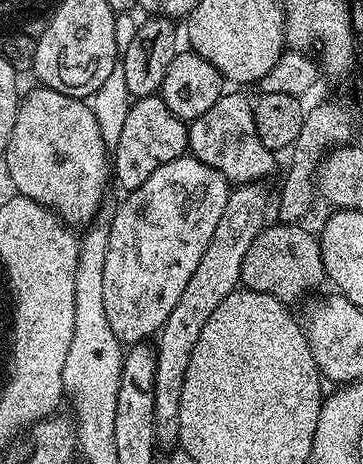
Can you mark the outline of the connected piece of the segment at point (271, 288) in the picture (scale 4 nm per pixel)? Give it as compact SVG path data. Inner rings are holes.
M297 222L270 223L251 242L247 256L243 258L241 284L250 292L271 294L271 298L281 300L284 304L296 305L296 300L304 298L322 283L326 283L321 241Z

